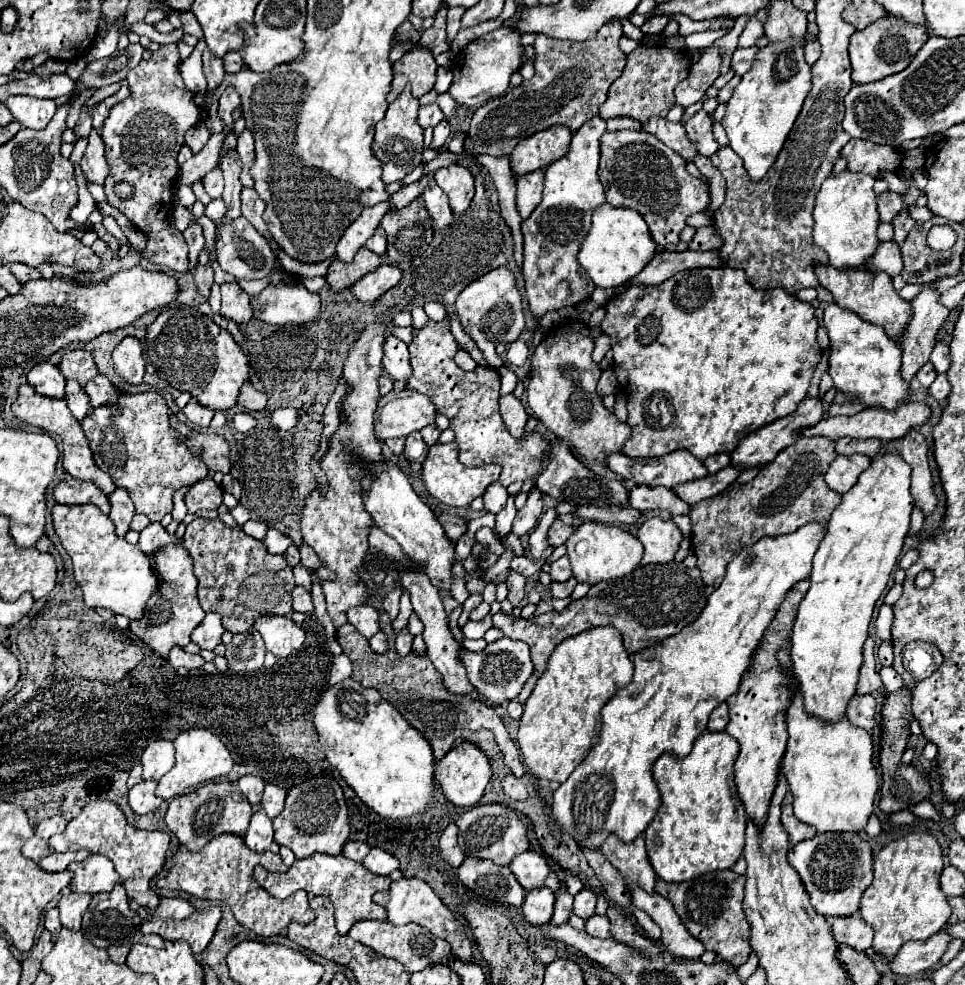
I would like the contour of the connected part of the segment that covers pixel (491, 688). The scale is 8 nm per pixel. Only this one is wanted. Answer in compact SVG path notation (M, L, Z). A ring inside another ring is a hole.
M501 637L495 643L489 643L479 653L463 651L463 653L459 653L459 661L465 665L465 671L467 671L467 677L469 677L471 685L479 691L481 697L485 697L493 705L499 705L503 701L515 699L519 695L523 683L533 673L533 663L529 659L527 643L523 643L523 641L511 641L507 637Z

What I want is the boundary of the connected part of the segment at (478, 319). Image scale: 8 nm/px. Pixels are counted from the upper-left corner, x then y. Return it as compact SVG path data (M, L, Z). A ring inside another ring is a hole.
M497 267L497 269L489 271L487 275L479 277L477 281L469 283L459 293L455 309L457 309L457 315L461 319L461 325L463 325L465 333L471 335L471 339L483 351L489 365L499 369L503 365L503 361L495 353L495 345L501 343L501 341L503 343L513 343L521 335L521 331L525 327L523 311L521 311L521 295L519 295L519 291L515 287L513 273L507 267Z

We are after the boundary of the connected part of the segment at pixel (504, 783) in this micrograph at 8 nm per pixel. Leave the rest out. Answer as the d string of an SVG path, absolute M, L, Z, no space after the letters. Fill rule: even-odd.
M505 775L505 777L501 779L501 787L503 787L505 795L511 797L511 799L523 801L523 799L529 797L529 793L527 793L525 785L521 783L521 779L517 779L517 777L513 777L513 775Z

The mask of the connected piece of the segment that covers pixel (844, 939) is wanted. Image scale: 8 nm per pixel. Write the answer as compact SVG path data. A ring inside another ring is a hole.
M861 915L831 919L831 931L837 943L849 945L861 953L865 953L873 943L873 929L863 921Z

